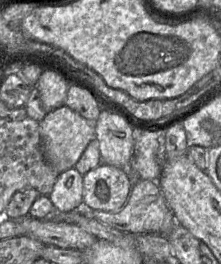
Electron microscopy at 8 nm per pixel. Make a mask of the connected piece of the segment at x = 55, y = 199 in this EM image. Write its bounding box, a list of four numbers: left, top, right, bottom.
[49,167,83,212]

